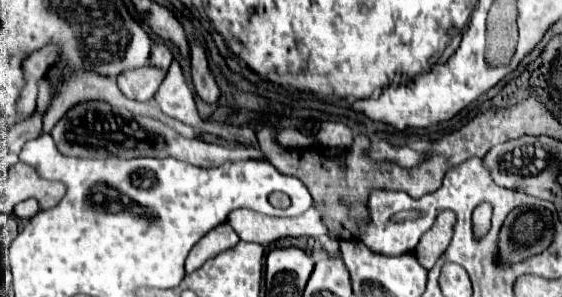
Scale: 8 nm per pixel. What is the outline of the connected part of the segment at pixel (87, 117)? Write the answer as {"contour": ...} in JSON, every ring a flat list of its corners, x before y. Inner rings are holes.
{"contour":[[83,101,71,107,53,127,51,137,63,155,71,157,169,157,187,161,195,167,217,167,225,161,243,159,243,149,225,149,219,145,203,143,199,139,187,139,175,129,167,127,163,121,153,117,141,117,125,109,117,109,105,101],[167,145,167,149,165,149]]}

